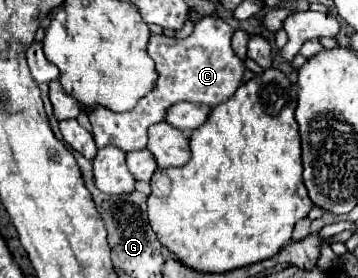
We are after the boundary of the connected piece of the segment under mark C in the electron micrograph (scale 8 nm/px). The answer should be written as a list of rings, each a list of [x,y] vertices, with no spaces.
[[[217,16],[201,18],[195,24],[193,34],[185,40],[169,38],[165,34],[153,36],[153,60],[159,72],[155,90],[143,96],[141,102],[129,112],[115,114],[103,108],[95,108],[93,112],[89,112],[91,132],[93,132],[97,146],[105,148],[111,144],[111,146],[121,148],[123,152],[141,150],[147,146],[147,128],[157,122],[163,122],[165,112],[173,104],[183,102],[183,100],[203,102],[209,106],[227,102],[239,88],[243,70],[245,70],[245,64],[235,56],[231,48],[231,36],[233,36],[233,28]]]

